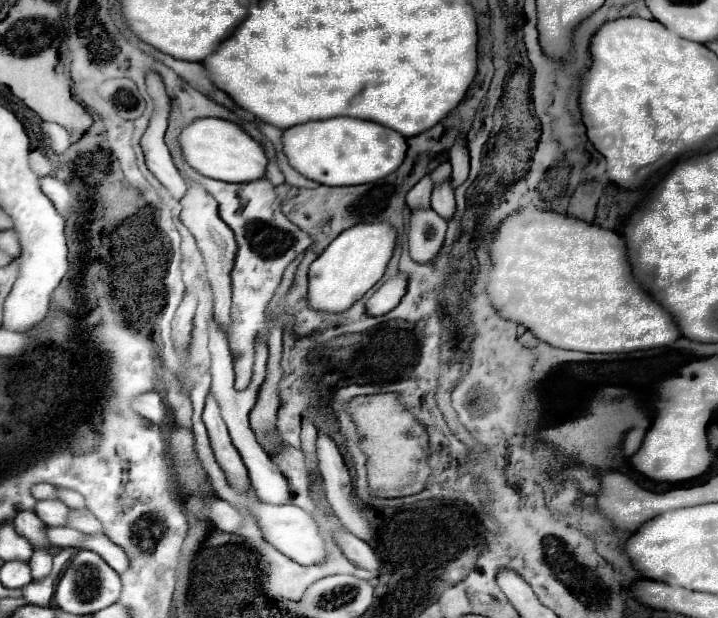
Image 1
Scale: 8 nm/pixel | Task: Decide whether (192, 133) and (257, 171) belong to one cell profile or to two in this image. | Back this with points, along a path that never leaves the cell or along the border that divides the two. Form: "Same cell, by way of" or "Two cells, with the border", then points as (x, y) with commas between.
Same cell, by way of (241, 164)

